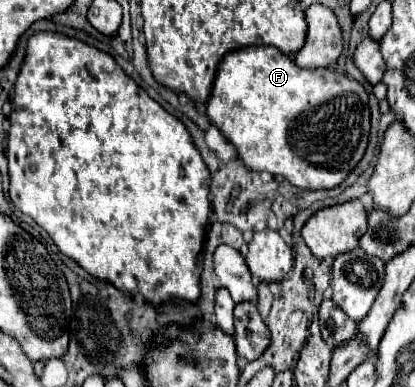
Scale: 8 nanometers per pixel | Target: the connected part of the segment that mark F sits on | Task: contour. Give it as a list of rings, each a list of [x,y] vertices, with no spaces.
[[[249,46],[249,48],[241,48],[237,52],[229,52],[223,62],[219,64],[219,72],[213,84],[213,94],[207,100],[207,116],[211,118],[211,122],[227,136],[227,140],[237,148],[239,158],[245,162],[245,166],[249,166],[249,170],[261,172],[267,170],[277,178],[289,180],[291,184],[295,184],[297,188],[303,190],[323,190],[323,188],[337,188],[359,164],[359,160],[363,158],[367,144],[369,144],[369,128],[371,128],[371,110],[369,110],[369,94],[365,90],[363,84],[359,84],[357,80],[349,78],[347,74],[339,74],[333,68],[315,68],[315,70],[307,70],[307,68],[299,68],[295,64],[295,60],[291,60],[287,54],[283,54],[281,50],[277,50],[275,46]]]

